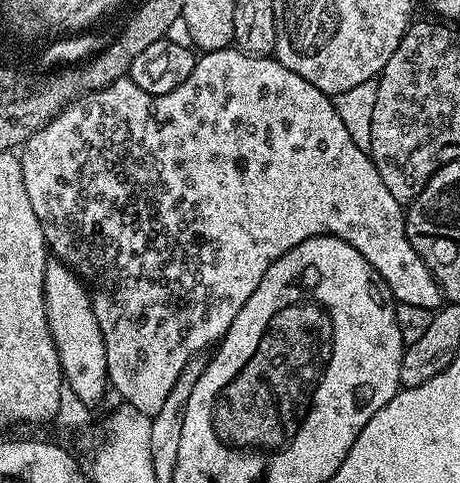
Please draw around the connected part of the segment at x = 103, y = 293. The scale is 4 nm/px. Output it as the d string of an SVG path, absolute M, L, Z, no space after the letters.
M233 45L218 51L206 51L198 58L195 69L191 69L191 77L187 77L187 81L183 81L183 85L171 89L171 93L163 93L162 95L152 95L139 89L139 85L132 83L128 77L117 79L111 85L93 91L90 95L82 95L80 99L67 104L52 121L43 125L43 129L39 129L23 144L19 151L19 158L23 169L23 185L27 185L27 198L31 200L31 209L35 209L35 217L39 217L39 225L43 229L45 242L50 252L62 263L69 266L76 275L79 275L82 283L89 288L89 300L92 301L95 309L95 321L99 321L99 329L103 333L103 345L107 349L108 386L117 390L128 406L139 409L139 413L144 415L152 417L159 413L159 409L166 404L166 398L170 396L171 389L175 387L184 366L198 358L199 353L205 353L201 351L207 350L206 352L208 352L210 348L220 343L221 338L227 333L227 329L231 329L231 321L235 321L235 317L239 317L239 309L243 309L243 305L247 305L247 297L251 297L251 293L255 293L255 288L259 286L259 281L263 281L263 273L267 273L267 269L271 269L271 265L275 261L279 261L279 257L283 257L283 253L295 249L295 245L299 245L311 237L334 235L347 241L347 245L355 245L355 249L359 249L359 253L363 253L363 257L367 257L367 261L372 265L374 272L387 285L387 289L397 303L419 305L420 308L432 312L442 306L443 296L440 285L434 281L433 274L427 269L423 257L419 257L419 253L415 253L415 249L407 237L407 229L405 228L406 208L399 201L395 201L395 197L391 197L387 185L383 185L383 177L379 177L379 169L375 169L369 152L359 149L359 145L355 145L355 141L351 141L351 133L347 133L347 125L343 125L343 117L339 117L336 102L319 89L315 89L315 85L311 85L311 81L303 81L303 77L299 77L299 73L291 73L291 69L287 69L275 57L249 55L246 51L238 51Z

